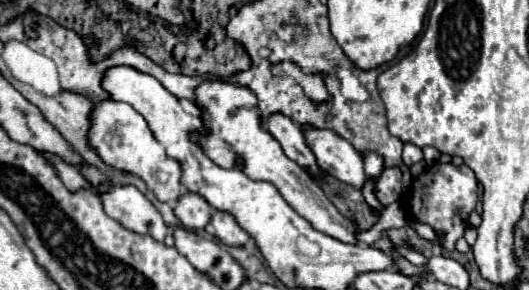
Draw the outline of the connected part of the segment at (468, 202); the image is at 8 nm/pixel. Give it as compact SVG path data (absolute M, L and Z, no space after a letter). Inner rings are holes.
M441 163L437 165L437 169L439 173L431 175L431 179L429 179L429 173L413 179L411 197L409 197L409 209L411 209L409 215L417 221L429 223L435 231L445 233L445 239L441 241L441 245L445 249L455 249L455 241L463 237L469 213L475 209L475 203L477 203L477 195L475 195L477 179L467 165L455 167L453 163L445 163L445 165Z

